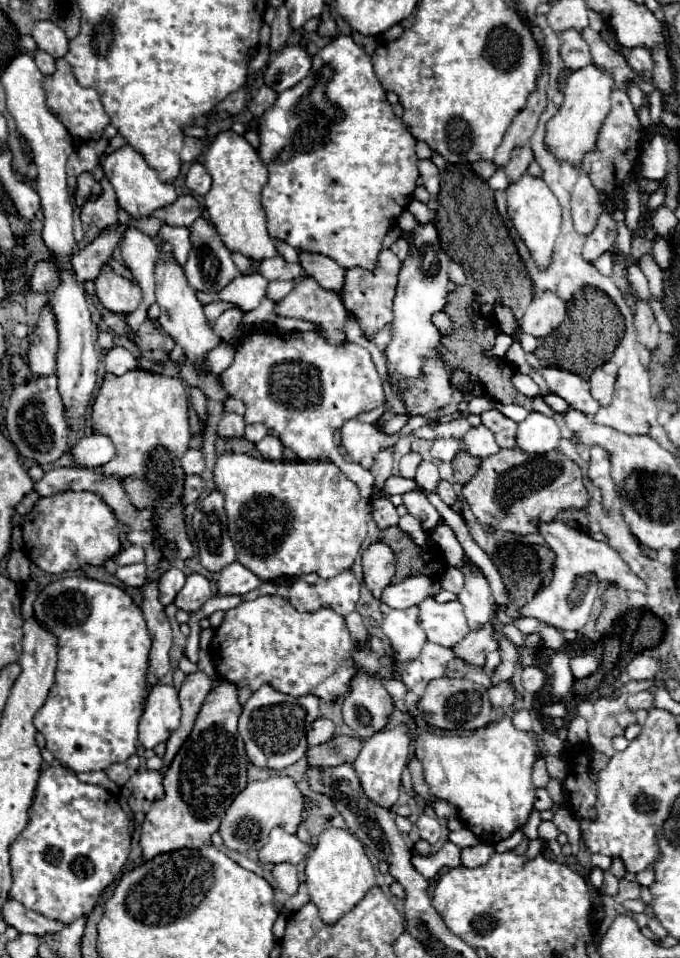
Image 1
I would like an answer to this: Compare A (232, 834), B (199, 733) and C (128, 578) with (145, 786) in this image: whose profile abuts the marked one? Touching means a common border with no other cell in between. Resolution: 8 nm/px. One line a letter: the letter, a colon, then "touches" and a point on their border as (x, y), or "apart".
A: apart
B: touches (163, 787)
C: apart

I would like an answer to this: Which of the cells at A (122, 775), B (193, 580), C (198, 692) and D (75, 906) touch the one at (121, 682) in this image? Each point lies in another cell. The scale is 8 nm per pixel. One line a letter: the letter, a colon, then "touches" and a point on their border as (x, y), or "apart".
A: touches (120, 762)
B: apart
C: apart
D: touches (67, 767)

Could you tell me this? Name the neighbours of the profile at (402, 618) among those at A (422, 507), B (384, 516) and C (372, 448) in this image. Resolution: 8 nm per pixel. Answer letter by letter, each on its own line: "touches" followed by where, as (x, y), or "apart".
A: apart
B: apart
C: apart

